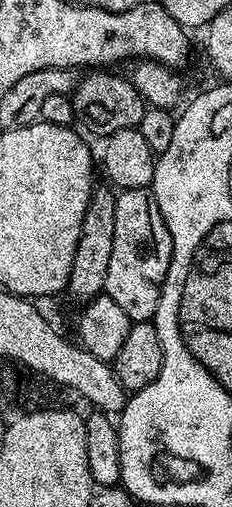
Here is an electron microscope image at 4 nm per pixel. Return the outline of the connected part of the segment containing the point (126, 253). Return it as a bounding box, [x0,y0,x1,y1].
[104,188,173,323]

